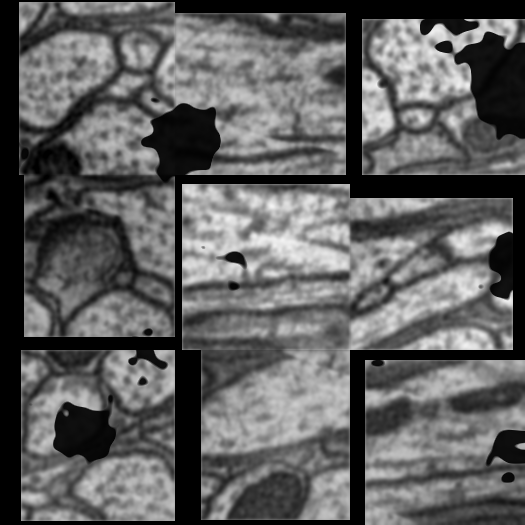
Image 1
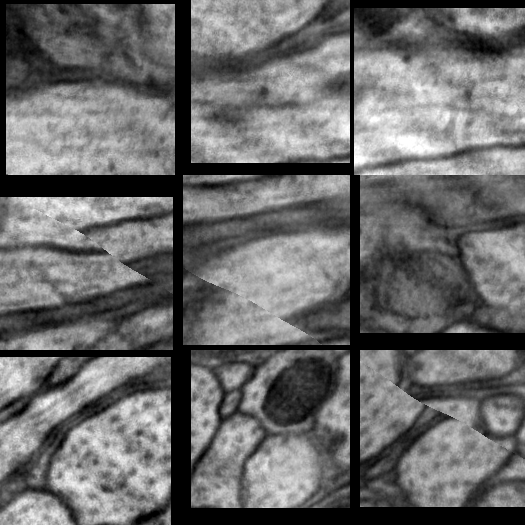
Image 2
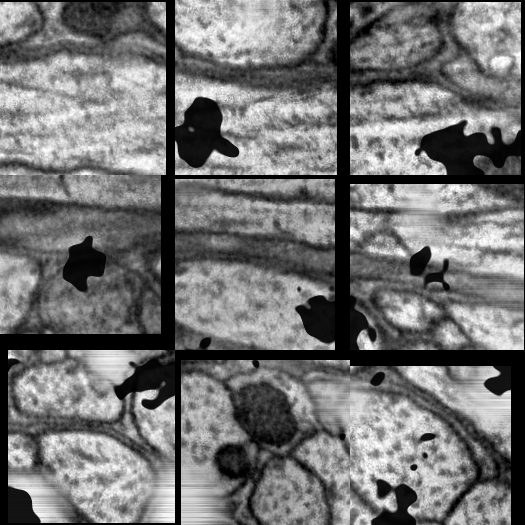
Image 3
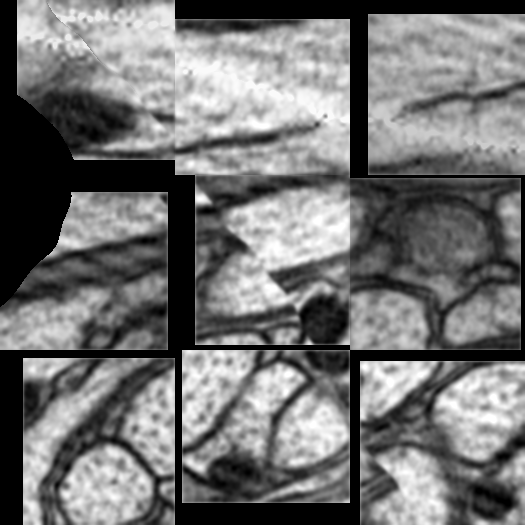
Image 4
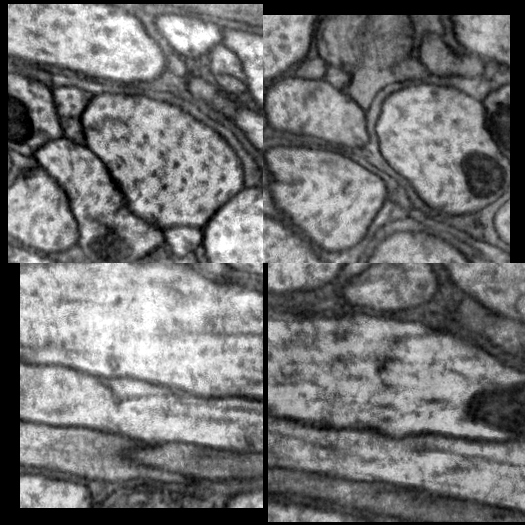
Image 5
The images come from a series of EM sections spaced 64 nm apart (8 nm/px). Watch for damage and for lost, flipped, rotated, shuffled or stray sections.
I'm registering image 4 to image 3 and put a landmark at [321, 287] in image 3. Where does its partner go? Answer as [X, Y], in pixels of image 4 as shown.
[239, 208]

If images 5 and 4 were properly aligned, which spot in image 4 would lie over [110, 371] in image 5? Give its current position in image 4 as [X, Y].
[474, 89]

